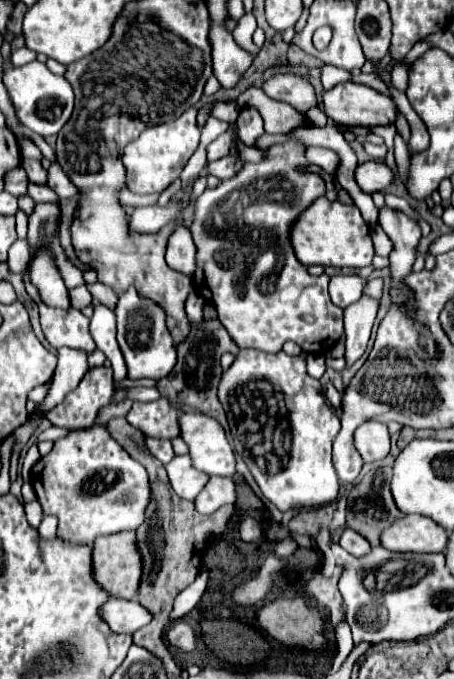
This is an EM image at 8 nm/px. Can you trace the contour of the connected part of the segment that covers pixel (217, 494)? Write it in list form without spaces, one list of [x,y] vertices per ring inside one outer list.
[[[210,477],[204,489],[194,499],[194,507],[198,513],[210,515],[218,507],[226,503],[234,503],[234,501],[236,501],[236,491],[234,491],[232,479],[230,477]]]

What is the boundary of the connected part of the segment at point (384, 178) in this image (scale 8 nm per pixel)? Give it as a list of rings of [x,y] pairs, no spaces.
[[[368,161],[364,165],[358,165],[354,177],[364,193],[382,191],[392,183],[392,171],[378,161]]]

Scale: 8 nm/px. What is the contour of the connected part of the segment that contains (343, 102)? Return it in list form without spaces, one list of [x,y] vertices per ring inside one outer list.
[[[338,83],[322,91],[322,105],[326,117],[338,125],[370,127],[394,121],[394,103],[382,93],[358,83]]]

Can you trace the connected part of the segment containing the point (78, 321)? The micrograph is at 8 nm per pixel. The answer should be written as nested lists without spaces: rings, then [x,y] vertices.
[[[24,273],[24,281],[26,281],[26,289],[30,293],[30,297],[38,303],[40,307],[40,324],[48,343],[56,349],[60,347],[74,347],[74,349],[84,349],[86,353],[94,351],[94,339],[90,337],[88,331],[88,319],[80,313],[80,311],[60,311],[60,309],[52,309],[52,307],[44,307],[38,301],[36,289],[28,283],[28,275]]]

